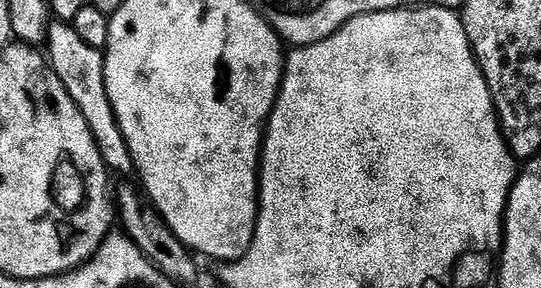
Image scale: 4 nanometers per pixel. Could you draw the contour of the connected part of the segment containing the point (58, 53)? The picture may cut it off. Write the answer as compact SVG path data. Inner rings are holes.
M52 21L48 25L47 47L48 57L46 53L46 59L50 64L50 70L58 77L58 81L66 89L66 93L70 93L70 97L74 101L74 105L78 105L82 117L86 117L92 130L92 136L96 138L101 151L104 152L104 162L112 169L122 166L124 159L126 163L126 151L122 146L124 135L120 132L116 114L110 105L110 97L106 93L104 51L99 47L85 47L77 39L75 27L57 21Z

